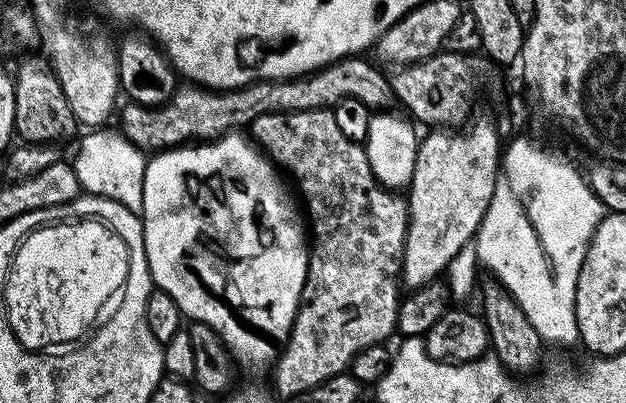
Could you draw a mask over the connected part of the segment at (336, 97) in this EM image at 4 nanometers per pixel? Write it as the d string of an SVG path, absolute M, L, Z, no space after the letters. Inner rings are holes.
M350 55L346 59L337 59L318 71L297 75L294 79L265 79L231 91L212 91L209 87L199 87L186 81L175 86L172 97L160 107L123 102L120 107L120 130L139 150L157 153L197 142L208 143L231 132L241 132L249 128L250 123L256 121L256 117L264 117L268 113L333 109L348 97L364 101L364 105L371 109L389 108L389 103L393 104L395 98L387 72L382 72L381 66L373 67L368 60L362 58L366 57Z

